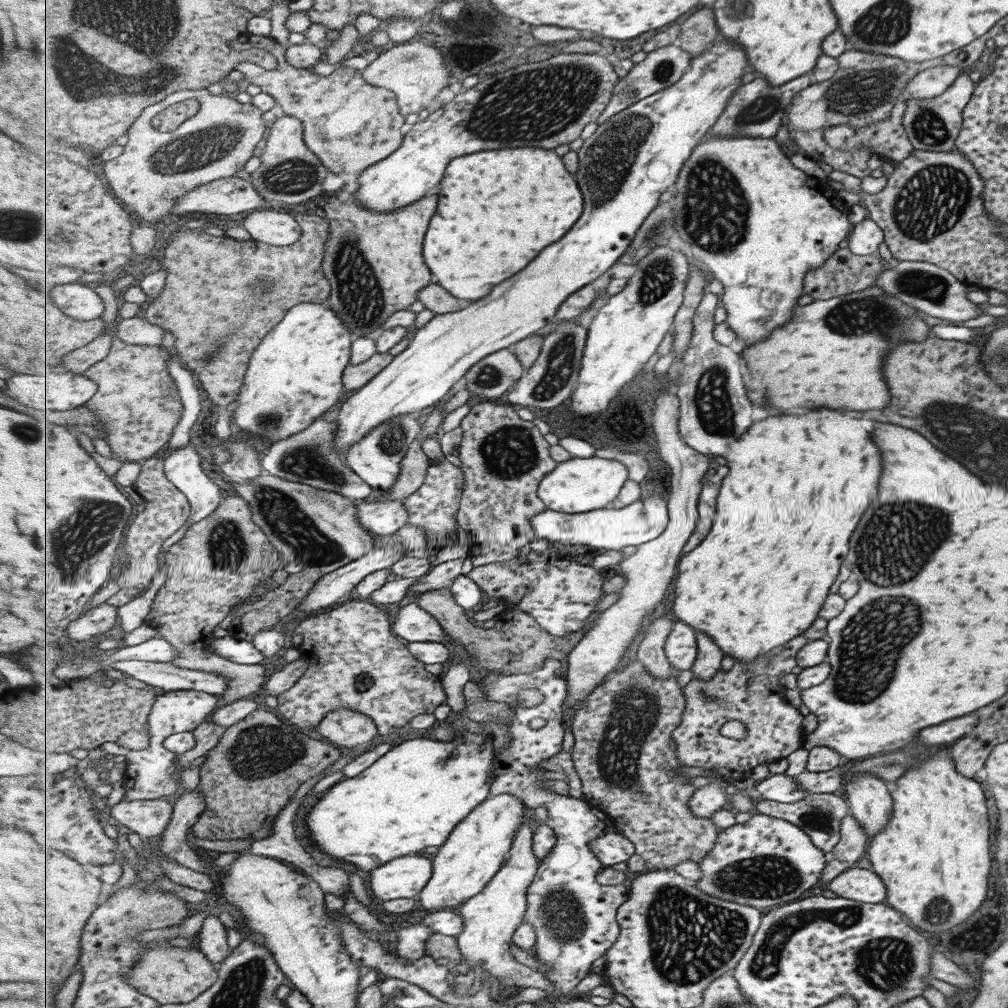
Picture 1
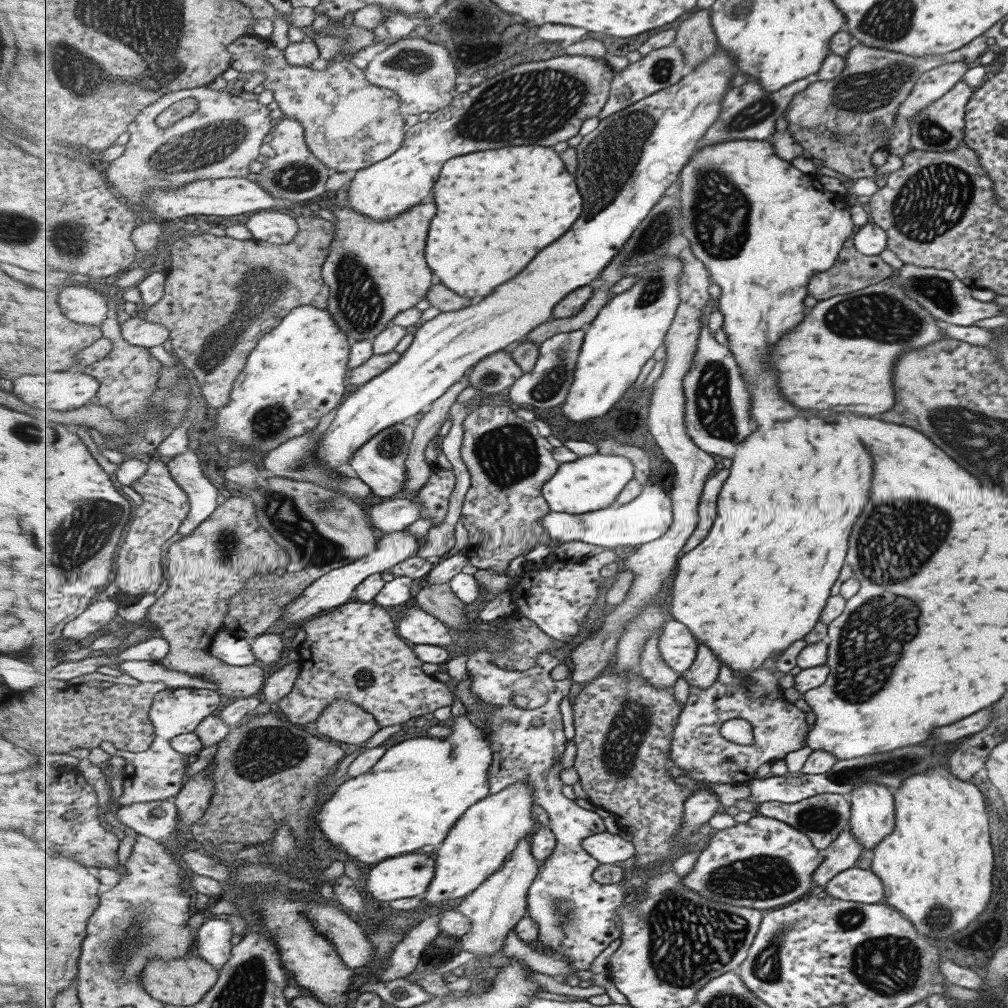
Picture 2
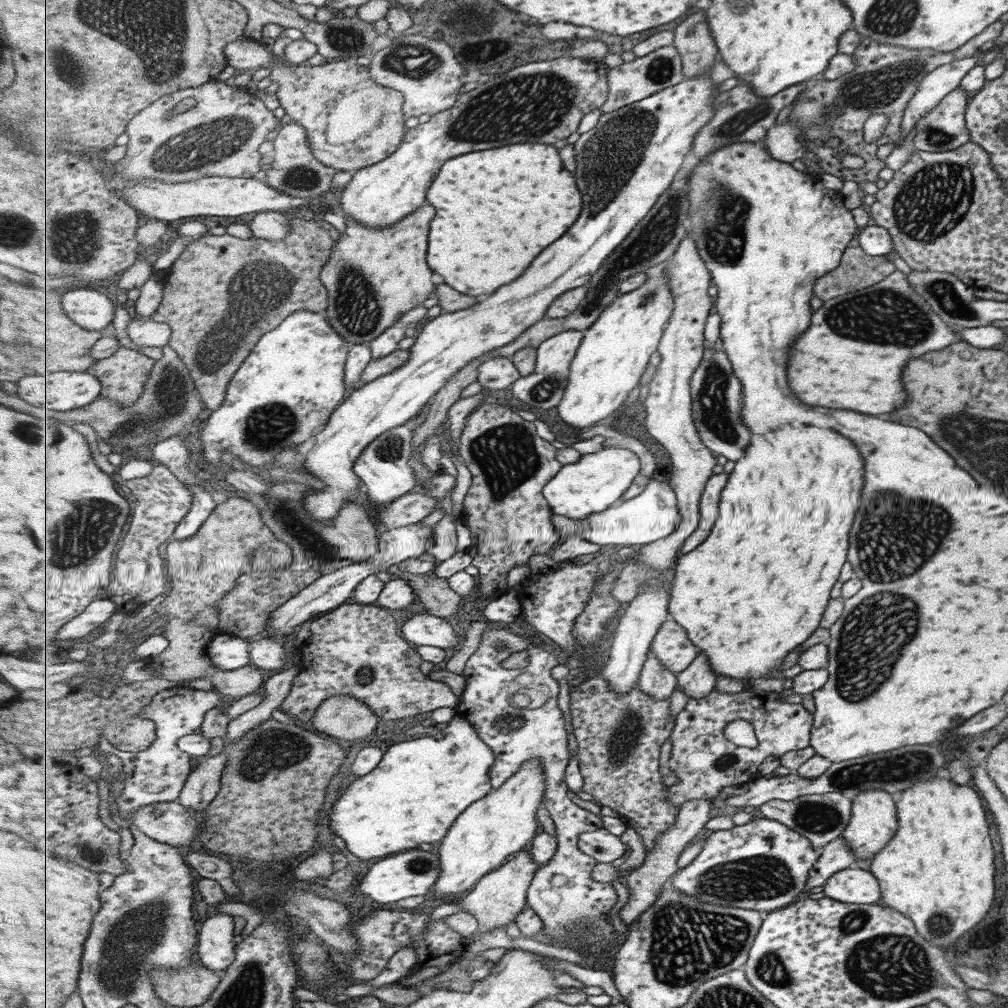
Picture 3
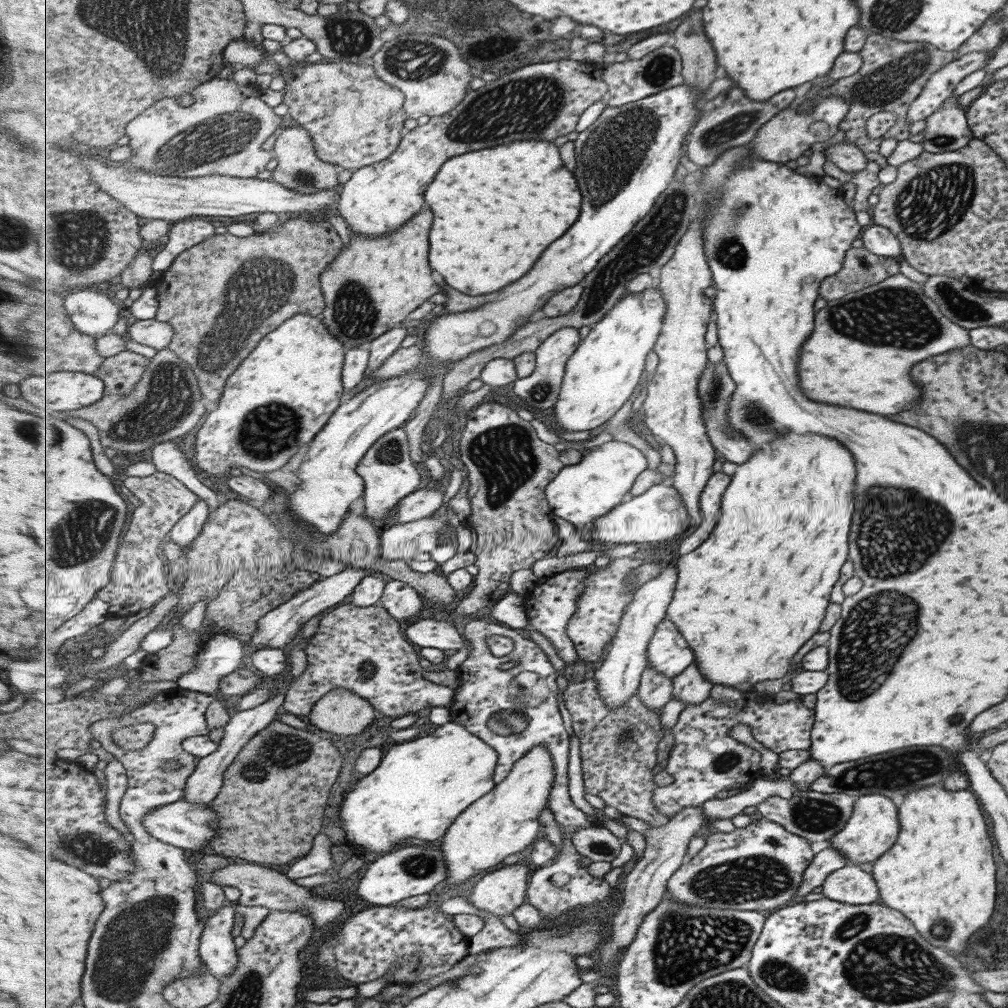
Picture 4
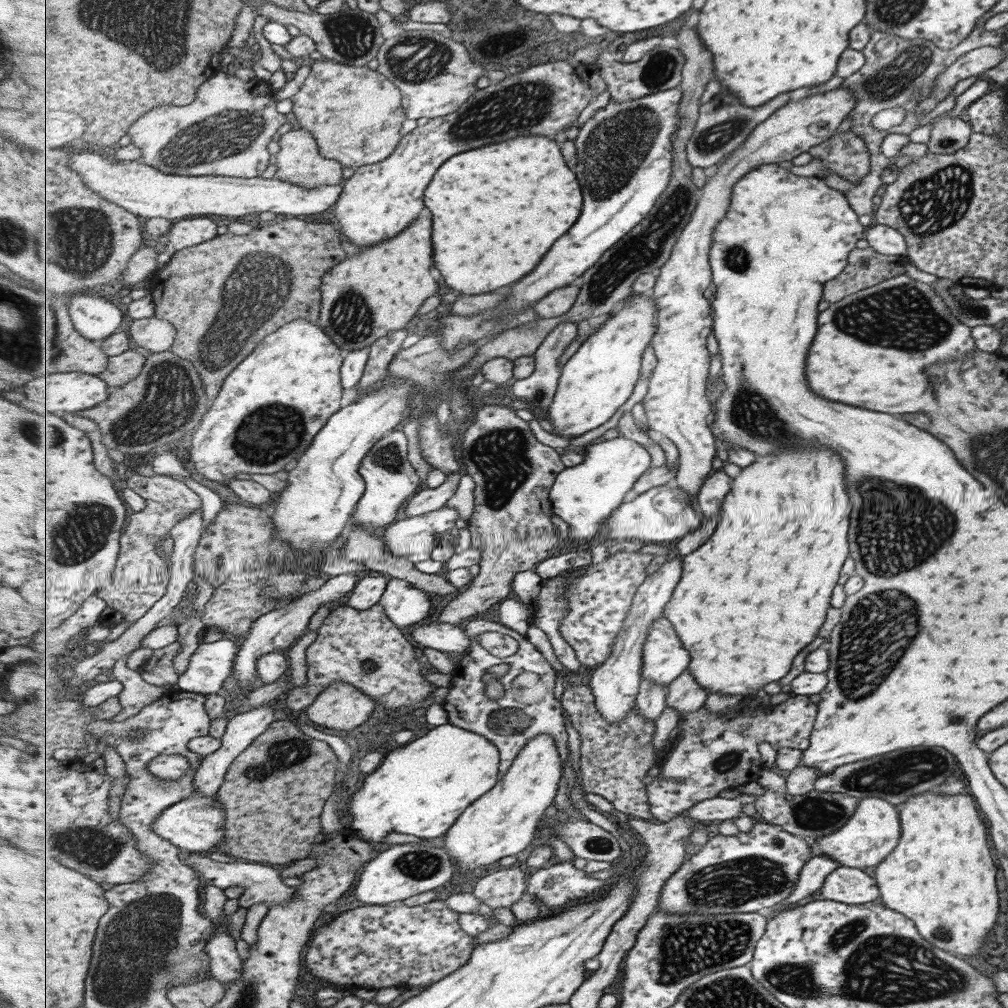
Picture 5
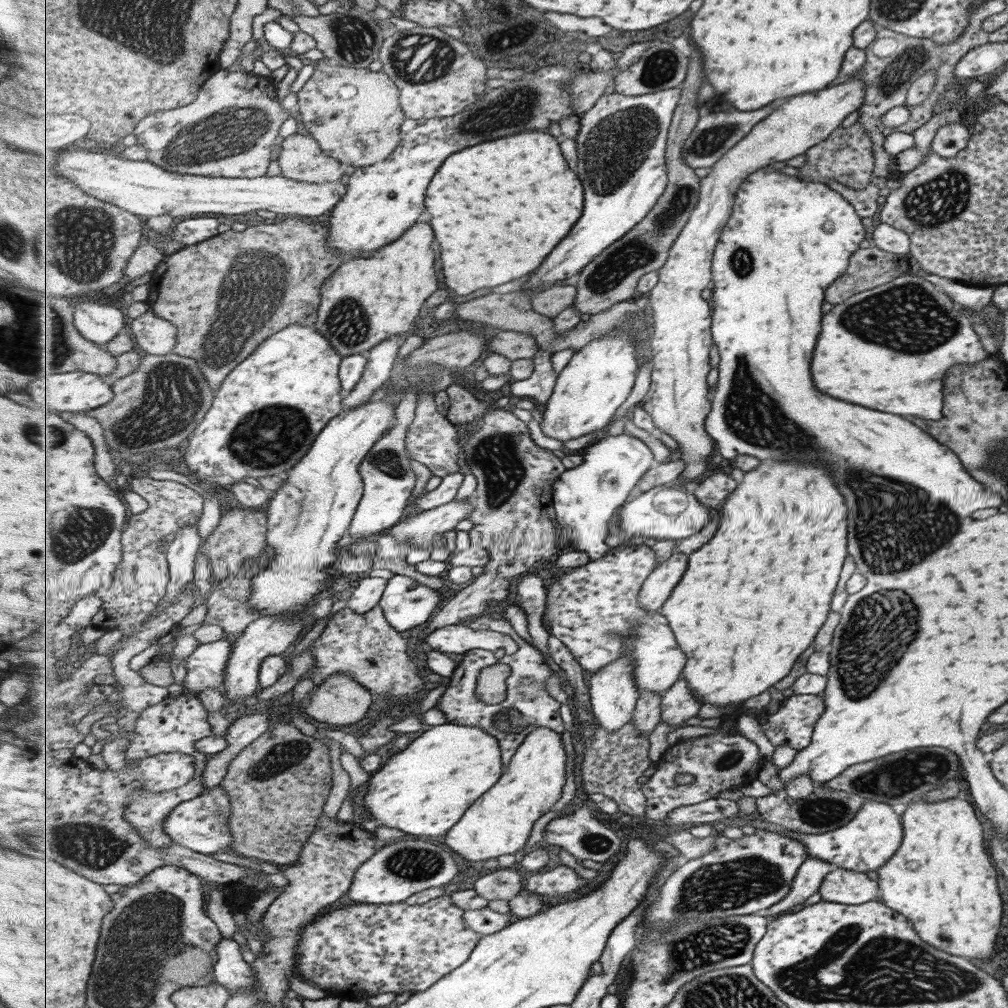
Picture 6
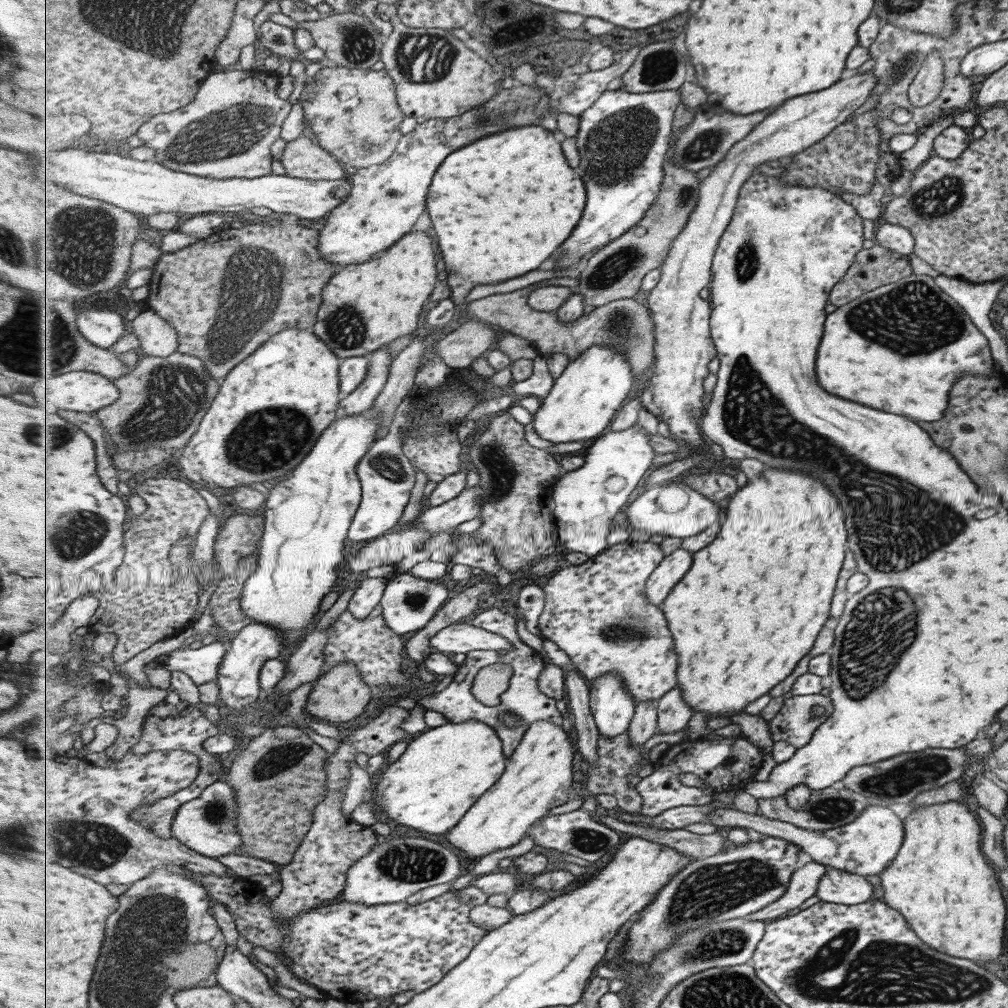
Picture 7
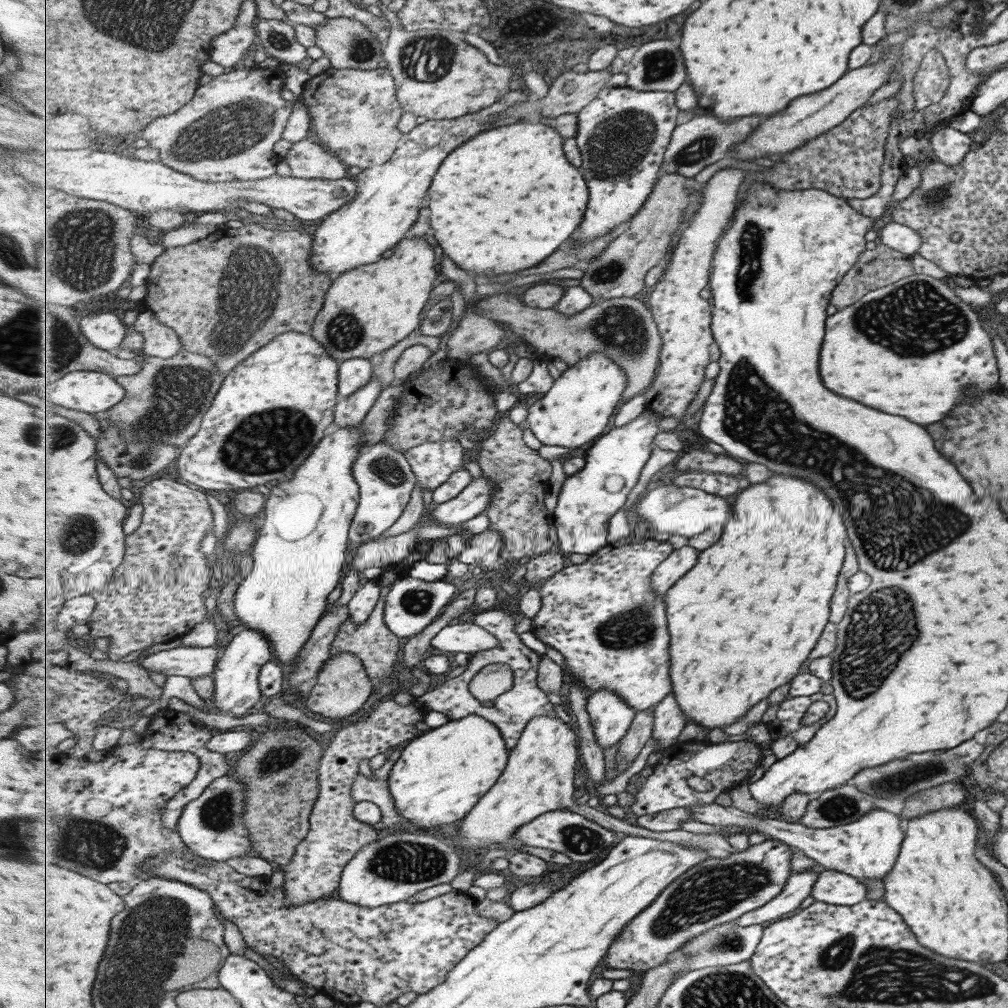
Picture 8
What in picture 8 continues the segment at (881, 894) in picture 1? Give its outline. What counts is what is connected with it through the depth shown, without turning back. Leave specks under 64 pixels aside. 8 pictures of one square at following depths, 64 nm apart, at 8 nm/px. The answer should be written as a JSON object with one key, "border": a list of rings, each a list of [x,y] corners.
{"border":[[[822,870],[811,885],[809,896],[817,902],[835,906],[857,905],[865,900],[866,887],[857,878],[835,870]]]}

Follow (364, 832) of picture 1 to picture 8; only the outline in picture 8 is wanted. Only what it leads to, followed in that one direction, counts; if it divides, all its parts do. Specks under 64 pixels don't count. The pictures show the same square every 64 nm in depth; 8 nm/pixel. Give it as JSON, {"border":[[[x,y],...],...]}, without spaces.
{"border":[[[465,715],[465,717],[461,719],[452,720],[449,724],[445,724],[445,726],[430,729],[427,731],[426,735],[422,735],[411,741],[410,744],[402,750],[399,759],[396,761],[389,774],[389,789],[391,789],[399,813],[405,817],[406,820],[409,820],[420,828],[432,828],[433,830],[433,828],[438,828],[438,825],[453,824],[455,820],[463,820],[467,817],[471,813],[471,810],[474,810],[475,806],[478,806],[478,803],[488,794],[487,792],[493,789],[495,784],[500,780],[509,761],[510,750],[507,747],[505,738],[502,736],[501,729],[499,729],[495,723],[489,721],[489,719],[483,717],[483,715]]]}

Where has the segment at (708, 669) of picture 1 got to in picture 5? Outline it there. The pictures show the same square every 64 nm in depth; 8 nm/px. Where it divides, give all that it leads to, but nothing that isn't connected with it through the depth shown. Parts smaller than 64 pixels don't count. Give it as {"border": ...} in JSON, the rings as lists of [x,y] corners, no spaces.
{"border":[[[690,669],[673,681],[668,688],[669,698],[666,708],[677,710],[680,717],[697,712],[707,702],[707,693],[709,692],[697,684]]]}

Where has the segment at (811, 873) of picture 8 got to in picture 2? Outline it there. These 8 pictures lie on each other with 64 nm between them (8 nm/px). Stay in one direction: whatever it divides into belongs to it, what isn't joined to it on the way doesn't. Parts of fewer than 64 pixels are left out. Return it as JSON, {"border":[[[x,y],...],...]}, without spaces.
{"border":[[[848,823],[829,846],[822,850],[825,857],[811,874],[811,886],[824,886],[835,874],[854,867],[861,849],[859,842],[849,834]]]}

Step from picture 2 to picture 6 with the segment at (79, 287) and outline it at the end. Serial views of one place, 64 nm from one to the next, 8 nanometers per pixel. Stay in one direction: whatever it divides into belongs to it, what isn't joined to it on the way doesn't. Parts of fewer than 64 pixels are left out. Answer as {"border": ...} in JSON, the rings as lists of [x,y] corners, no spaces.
{"border":[[[92,300],[74,301],[75,325],[79,333],[99,345],[106,346],[118,335],[128,330],[127,317],[119,308]]]}

